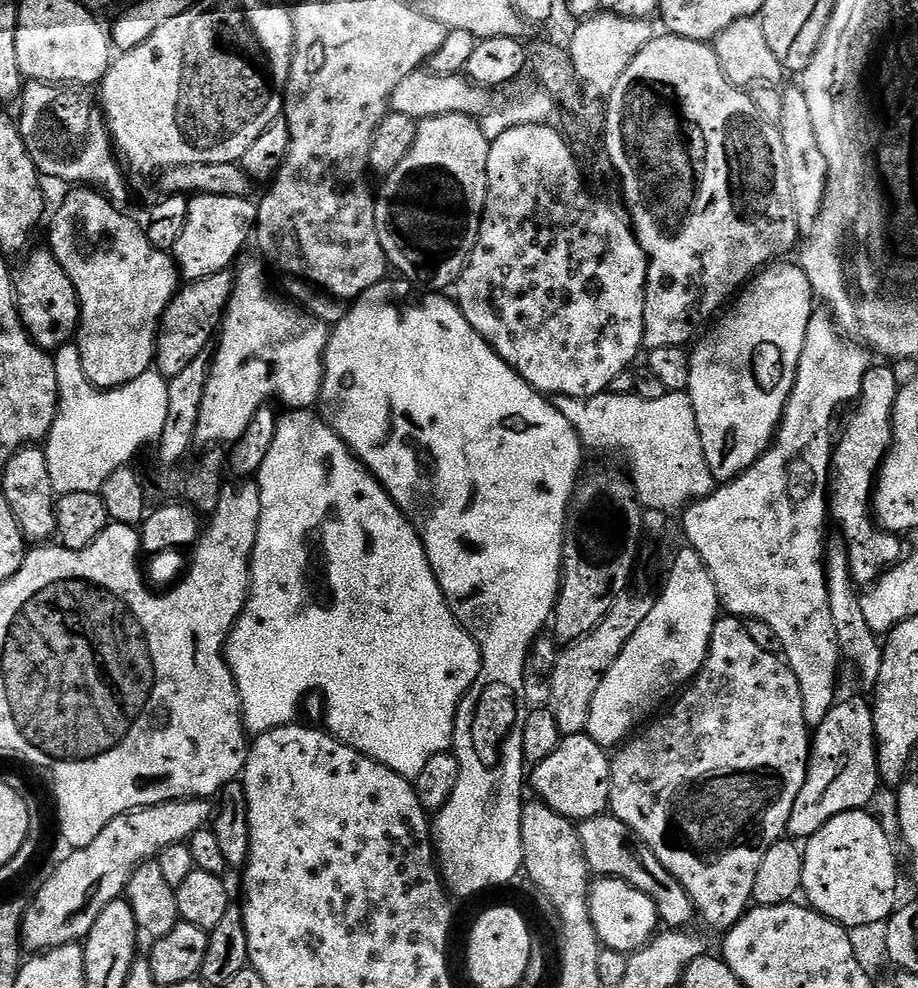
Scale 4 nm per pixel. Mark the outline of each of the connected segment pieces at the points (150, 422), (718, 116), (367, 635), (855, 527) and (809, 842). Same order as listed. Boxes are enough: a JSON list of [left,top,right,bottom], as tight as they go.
[[46,343,166,497],[602,34,802,350],[226,410,480,778],[830,366,902,586],[802,810,898,930]]

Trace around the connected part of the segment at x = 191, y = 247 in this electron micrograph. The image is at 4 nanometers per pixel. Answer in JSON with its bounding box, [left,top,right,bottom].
[174,195,257,282]

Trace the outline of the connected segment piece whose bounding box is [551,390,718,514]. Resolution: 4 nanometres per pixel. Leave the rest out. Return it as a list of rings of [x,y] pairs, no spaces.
[[[609,390],[591,396],[589,400],[554,396],[551,397],[551,401],[562,414],[562,418],[566,418],[570,426],[574,426],[585,449],[621,448],[628,455],[628,460],[632,463],[630,479],[645,509],[653,508],[672,514],[675,513],[675,508],[683,509],[695,501],[705,500],[709,494],[716,491],[718,481],[712,477],[712,471],[706,462],[706,454],[702,450],[702,438],[694,414],[692,398],[684,392],[669,391],[668,396],[664,398],[647,401],[635,394],[619,396],[616,390]]]

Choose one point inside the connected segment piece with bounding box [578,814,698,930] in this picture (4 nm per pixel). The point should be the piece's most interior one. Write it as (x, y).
(613, 850)

